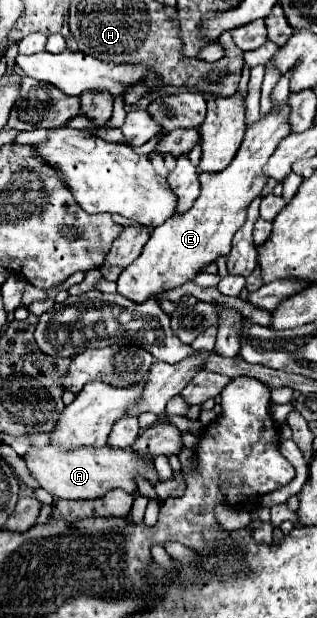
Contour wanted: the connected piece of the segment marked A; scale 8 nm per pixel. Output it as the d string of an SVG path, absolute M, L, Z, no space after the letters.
M47 446L41 450L33 450L25 456L27 468L33 478L45 488L53 498L67 498L67 500L97 500L103 498L107 492L121 488L129 492L133 498L139 496L137 478L149 480L149 484L161 482L159 474L155 472L153 458L135 452L133 448L115 450L111 446L103 448L79 448L71 452L63 452L57 446Z

